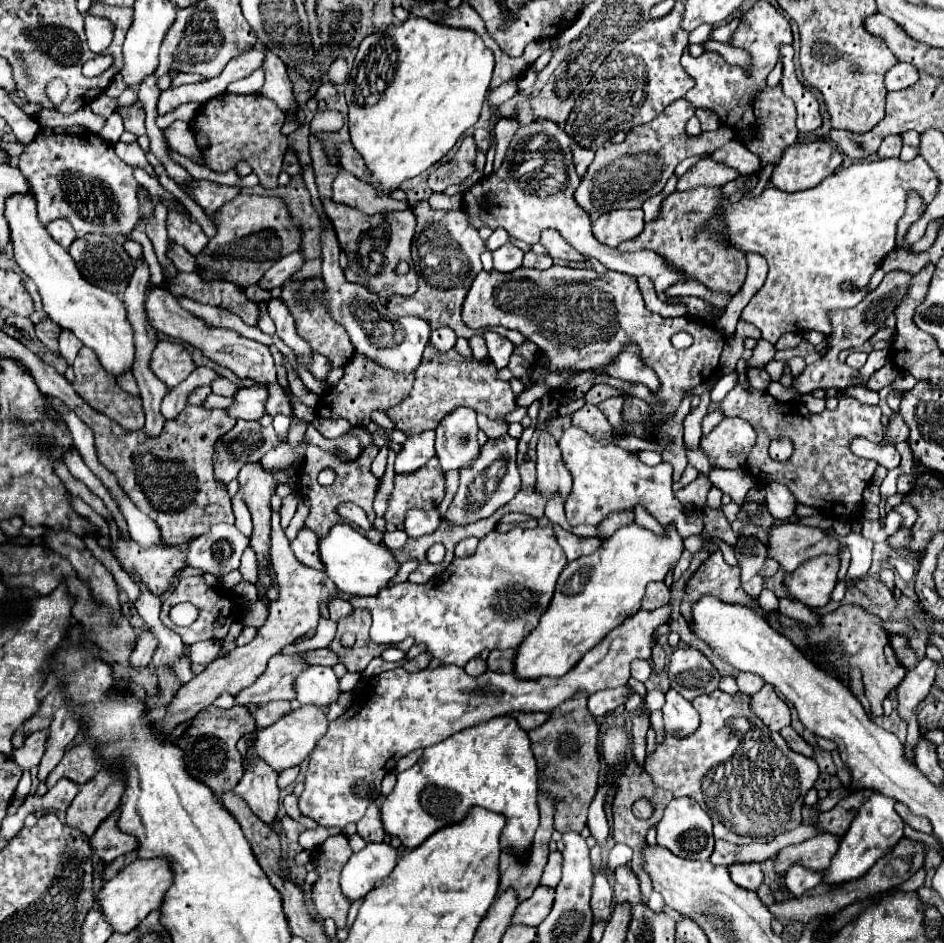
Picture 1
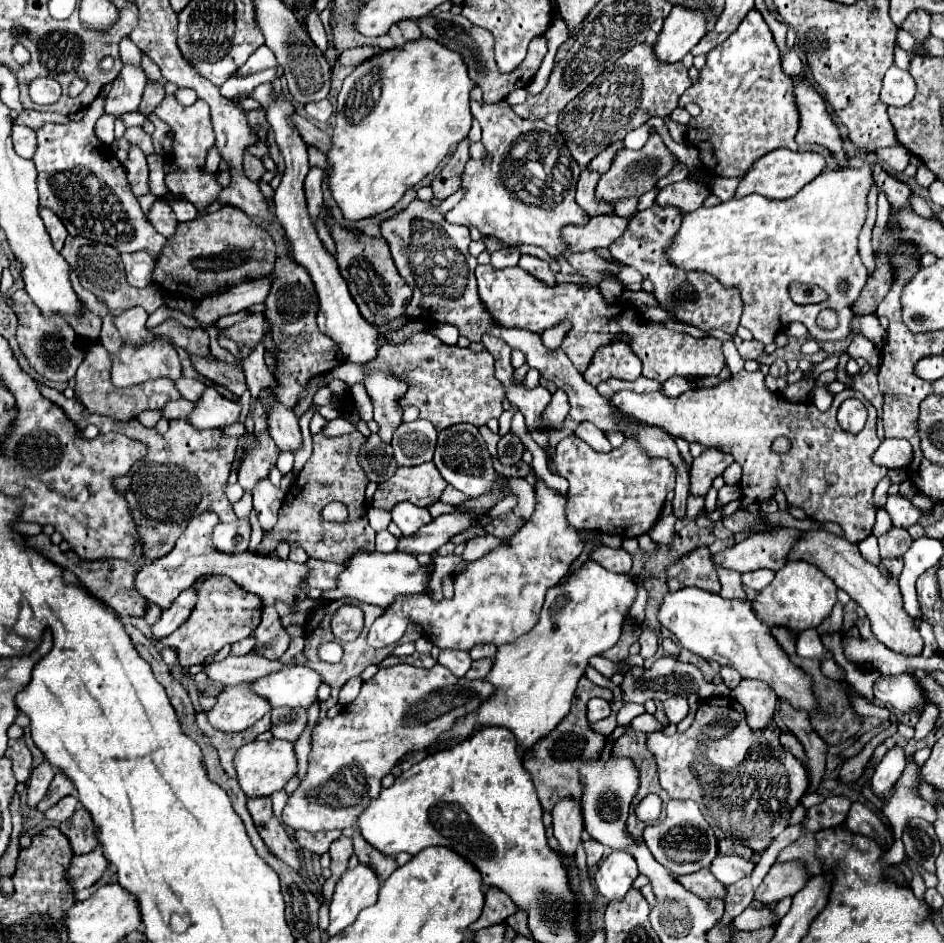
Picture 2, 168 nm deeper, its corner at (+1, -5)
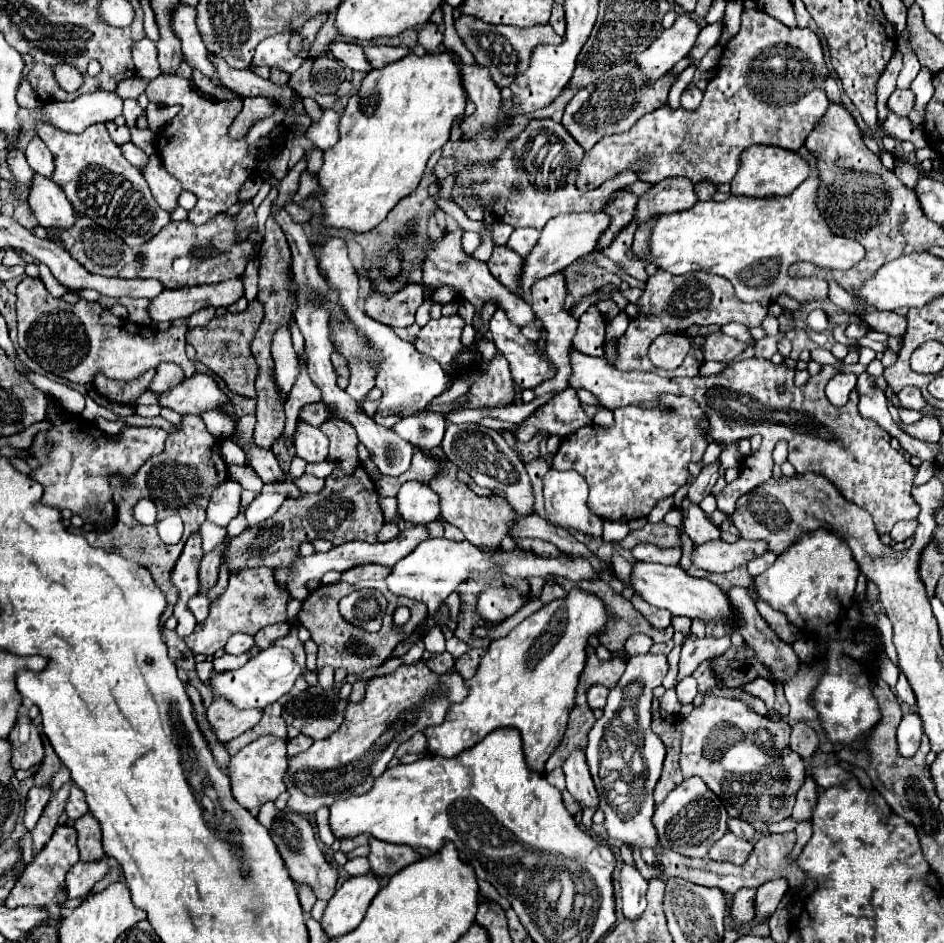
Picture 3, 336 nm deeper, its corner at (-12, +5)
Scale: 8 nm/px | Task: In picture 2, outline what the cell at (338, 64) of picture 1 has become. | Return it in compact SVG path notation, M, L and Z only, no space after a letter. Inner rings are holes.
M361 46L361 48L351 48L351 50L345 50L339 54L339 62L343 66L357 66L361 64L363 60L371 58L375 54L375 48L371 46Z

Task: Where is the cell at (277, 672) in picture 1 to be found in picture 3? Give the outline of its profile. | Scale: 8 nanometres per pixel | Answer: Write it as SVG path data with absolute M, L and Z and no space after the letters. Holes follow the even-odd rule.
M214 700L206 708L206 722L220 744L226 744L242 732L254 728L262 718L262 710L238 710L228 700Z

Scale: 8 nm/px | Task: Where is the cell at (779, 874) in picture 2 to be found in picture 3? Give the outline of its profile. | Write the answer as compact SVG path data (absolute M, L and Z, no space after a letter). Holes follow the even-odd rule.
M776 878L772 882L766 882L762 884L758 890L756 890L756 898L754 898L754 910L756 910L756 916L754 916L754 922L762 922L766 918L770 918L774 914L774 910L778 908L778 902L782 900L784 892L788 890L788 882L786 878Z

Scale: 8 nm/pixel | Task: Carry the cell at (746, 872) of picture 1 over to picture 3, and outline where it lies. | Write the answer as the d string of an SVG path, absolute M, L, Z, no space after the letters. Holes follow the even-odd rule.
M726 830L726 836L712 844L708 858L716 862L732 862L732 864L744 864L748 854L752 850L752 844L734 836L730 830Z

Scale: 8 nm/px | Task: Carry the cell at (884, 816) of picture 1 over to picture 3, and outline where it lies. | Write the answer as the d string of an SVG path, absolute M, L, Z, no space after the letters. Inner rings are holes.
M910 712L902 718L898 726L898 748L902 756L914 756L920 744L924 730L922 730L922 720L916 712Z

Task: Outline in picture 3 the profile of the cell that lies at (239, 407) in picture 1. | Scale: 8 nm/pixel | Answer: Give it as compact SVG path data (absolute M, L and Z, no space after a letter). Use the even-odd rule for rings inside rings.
M194 374L168 392L158 394L158 406L178 414L202 414L216 410L218 404L228 404L226 394L206 374Z

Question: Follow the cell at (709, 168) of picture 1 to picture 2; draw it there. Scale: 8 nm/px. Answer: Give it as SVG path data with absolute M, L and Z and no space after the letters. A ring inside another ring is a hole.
M685 178L681 182L675 182L667 188L663 188L655 202L659 206L675 206L683 214L687 214L687 212L697 210L709 194L711 194L711 190L705 184L701 184L693 178Z

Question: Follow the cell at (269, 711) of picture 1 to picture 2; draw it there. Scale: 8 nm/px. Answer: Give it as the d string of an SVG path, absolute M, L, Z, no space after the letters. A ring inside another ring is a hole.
M273 708L271 710L271 734L295 742L307 724L307 710L303 708Z

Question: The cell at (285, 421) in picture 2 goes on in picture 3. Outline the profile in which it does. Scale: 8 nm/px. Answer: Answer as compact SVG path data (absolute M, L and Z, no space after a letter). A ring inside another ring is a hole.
M300 422L296 428L296 456L304 458L306 462L324 462L328 458L328 440L320 432L306 422Z

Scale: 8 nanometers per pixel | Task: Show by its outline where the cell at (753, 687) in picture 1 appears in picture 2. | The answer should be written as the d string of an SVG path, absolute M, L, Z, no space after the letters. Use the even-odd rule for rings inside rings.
M721 668L721 678L725 680L725 684L727 684L731 690L741 682L739 672L737 672L737 670L733 670L733 668Z

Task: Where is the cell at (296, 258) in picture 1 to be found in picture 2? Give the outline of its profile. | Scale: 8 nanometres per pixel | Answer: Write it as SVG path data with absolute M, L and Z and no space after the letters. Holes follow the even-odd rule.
M269 276L253 280L253 282L245 282L223 294L203 298L197 306L197 320L201 324L213 324L221 316L265 302L267 296L269 296Z

